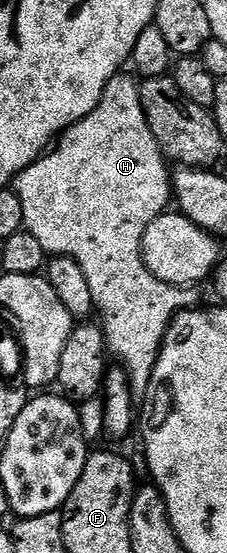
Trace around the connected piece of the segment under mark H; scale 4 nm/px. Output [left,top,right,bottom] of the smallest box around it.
[18,73,199,399]

